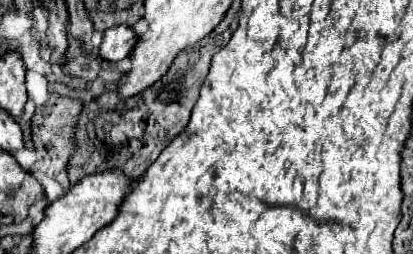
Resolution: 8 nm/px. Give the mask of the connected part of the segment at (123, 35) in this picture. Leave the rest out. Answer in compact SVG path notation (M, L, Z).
M127 25L109 27L103 33L103 41L99 45L99 55L105 61L121 61L131 53L135 41L137 41L137 35Z

